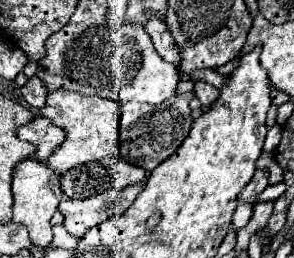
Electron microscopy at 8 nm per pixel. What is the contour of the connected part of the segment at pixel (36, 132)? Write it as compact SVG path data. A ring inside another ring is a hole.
M37 117L31 123L19 127L19 139L25 139L37 147L35 159L41 163L47 163L49 155L65 141L65 131L57 125L53 125L45 117Z

